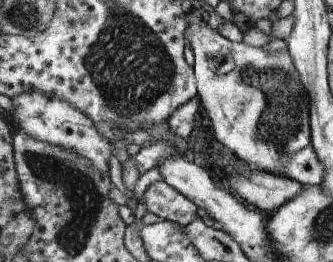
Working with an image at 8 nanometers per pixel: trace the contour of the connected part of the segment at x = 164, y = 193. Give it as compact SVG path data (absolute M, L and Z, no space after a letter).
M163 180L154 181L144 190L142 204L143 211L153 212L163 220L177 222L183 228L198 214L193 201Z

